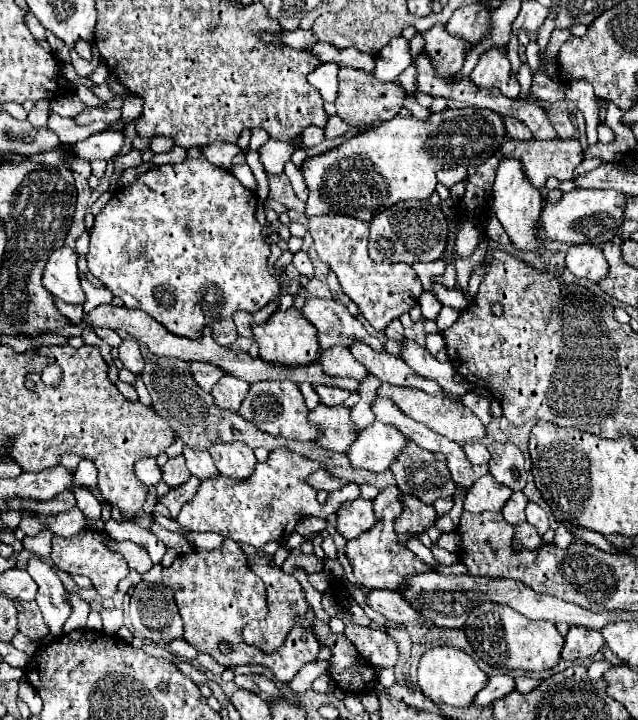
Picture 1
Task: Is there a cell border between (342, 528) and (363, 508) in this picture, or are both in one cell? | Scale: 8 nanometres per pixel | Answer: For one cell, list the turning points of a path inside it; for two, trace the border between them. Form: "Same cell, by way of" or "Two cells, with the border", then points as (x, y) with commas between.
Same cell, by way of (355, 514)

